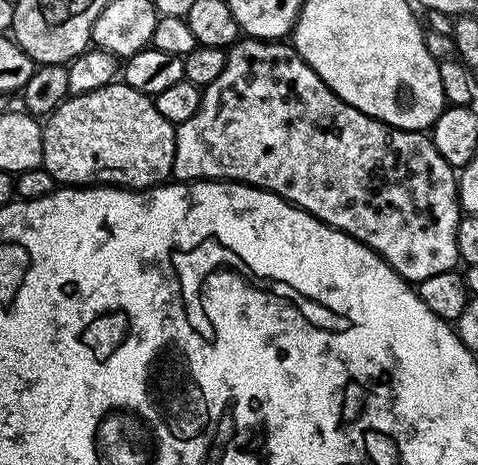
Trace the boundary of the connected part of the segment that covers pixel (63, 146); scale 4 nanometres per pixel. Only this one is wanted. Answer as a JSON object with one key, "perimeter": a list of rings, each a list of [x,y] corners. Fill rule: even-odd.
{"perimeter":[[[113,82],[103,84],[100,88],[95,88],[89,92],[77,92],[69,95],[68,99],[63,100],[60,105],[52,112],[52,115],[43,121],[44,129],[44,162],[43,171],[48,171],[56,179],[55,183],[60,186],[88,186],[93,182],[99,182],[104,186],[123,186],[126,188],[150,188],[169,179],[168,175],[173,175],[176,163],[176,129],[169,120],[162,118],[158,114],[153,97],[145,96],[144,93],[134,90],[130,85],[123,82]]]}

